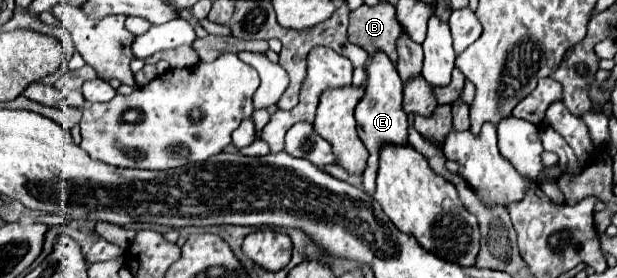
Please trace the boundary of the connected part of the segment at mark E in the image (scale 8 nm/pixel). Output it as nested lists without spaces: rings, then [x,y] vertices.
[[[377,53],[369,59],[367,65],[367,85],[365,85],[365,97],[359,101],[357,109],[355,109],[355,119],[357,119],[357,127],[359,127],[359,137],[365,143],[367,151],[369,151],[369,159],[367,159],[367,167],[363,173],[363,187],[365,191],[371,189],[371,193],[375,191],[375,175],[377,175],[377,167],[379,167],[379,151],[383,145],[391,143],[391,145],[407,145],[407,129],[409,129],[409,121],[407,121],[407,113],[401,107],[403,101],[403,83],[397,75],[397,69],[393,63],[389,63],[389,59],[383,53]]]

